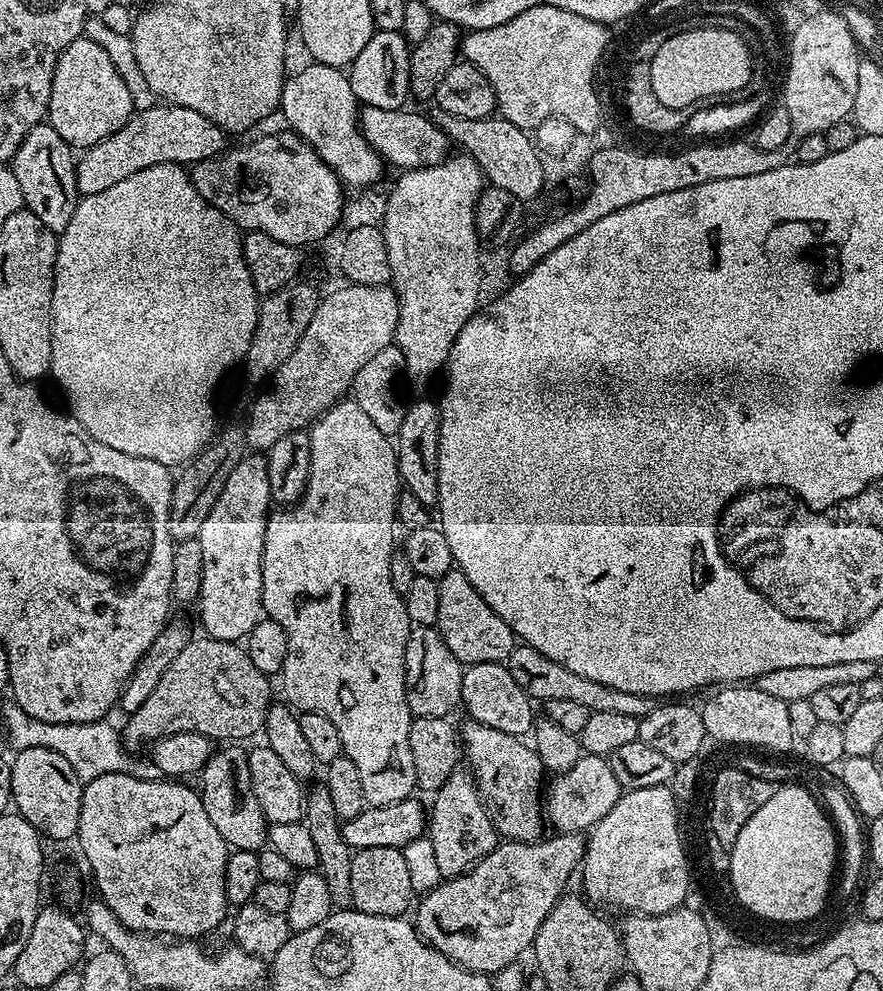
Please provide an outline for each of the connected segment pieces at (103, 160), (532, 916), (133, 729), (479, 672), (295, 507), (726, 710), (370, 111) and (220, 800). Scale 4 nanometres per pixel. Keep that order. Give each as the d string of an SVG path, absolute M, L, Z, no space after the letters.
M157 102L152 108L133 111L132 116L110 138L98 142L94 146L83 149L76 160L76 191L80 196L98 194L101 190L110 190L114 182L122 182L130 178L130 174L138 174L138 170L144 170L154 164L179 164L191 166L209 160L225 151L226 133L219 128L210 118L198 114L198 110L190 110L186 106L178 106L167 102Z
M579 832L552 834L549 840L497 843L496 849L483 856L470 871L445 879L437 888L419 897L414 908L414 927L420 939L471 972L493 974L510 967L523 952L531 949L542 922L546 922L552 907L565 895L567 888L564 887L572 871L581 867L585 847L585 837Z
M200 634L197 640L189 639L186 650L174 658L150 698L127 717L122 740L132 749L139 744L151 745L170 734L193 732L213 742L244 742L240 740L263 729L266 714L274 703L272 683L269 676L250 662L239 643Z
M478 662L477 664L467 665L462 674L460 703L463 711L469 712L467 715L471 719L476 720L482 726L490 726L490 730L502 730L502 734L521 738L527 737L533 731L534 713L532 714L532 707L534 707L534 701L532 697L526 694L526 690L522 690L522 686L518 686L518 682L514 682L514 677L510 674L507 663Z
M342 398L330 411L325 412L319 420L315 421L310 428L310 470L308 485L305 487L304 495L300 497L296 503L291 506L281 507L280 512L273 511L268 517L268 525L266 526L266 538L264 539L264 549L262 550L262 602L267 619L278 622L278 626L282 626L288 635L288 653L286 654L286 662L284 663L284 671L282 679L284 679L284 696L293 709L300 712L317 712L318 714L326 714L326 718L330 718L330 722L334 722L334 726L338 729L338 738L342 738L342 746L344 747L343 755L350 758L350 762L354 762L358 775L362 778L362 794L364 795L365 805L377 808L378 806L390 806L394 802L402 802L409 799L417 791L416 775L414 774L414 758L410 755L410 726L413 722L412 711L408 705L408 691L406 690L406 674L404 673L404 659L406 658L406 644L413 630L413 623L410 615L407 613L405 597L398 590L394 590L394 582L390 576L392 566L392 558L398 552L398 540L396 544L396 528L398 529L398 521L396 519L396 503L402 491L402 483L399 474L399 462L397 460L397 449L394 447L393 441L383 432L378 430L378 426L374 424L370 418L370 414L355 398Z
M724 686L719 689L717 696L709 698L702 704L704 714L704 731L709 737L721 740L724 744L749 744L749 749L769 748L772 752L784 752L791 744L794 737L790 730L790 710L788 704L778 698L770 698L770 694L762 694L755 686Z
M378 106L361 107L360 129L366 142L370 142L370 146L379 152L391 167L393 164L396 170L425 168L449 159L450 139L436 124L435 119L428 117L427 120L420 112L408 111L407 107L394 110L382 110Z
M220 746L213 751L210 759L204 763L204 771L199 773L198 791L202 806L206 806L206 815L210 822L214 822L229 849L257 853L267 845L269 822L262 814L262 806L258 806L258 797L250 782L248 752L240 748L243 747Z

